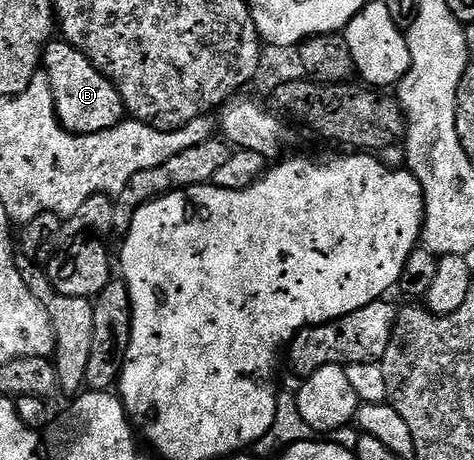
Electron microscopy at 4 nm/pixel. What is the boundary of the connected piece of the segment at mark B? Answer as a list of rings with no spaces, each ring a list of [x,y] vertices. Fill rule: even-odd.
[[[53,39],[43,48],[41,69],[47,79],[54,116],[68,133],[100,133],[124,120],[123,100],[117,87],[77,47],[65,40]]]

